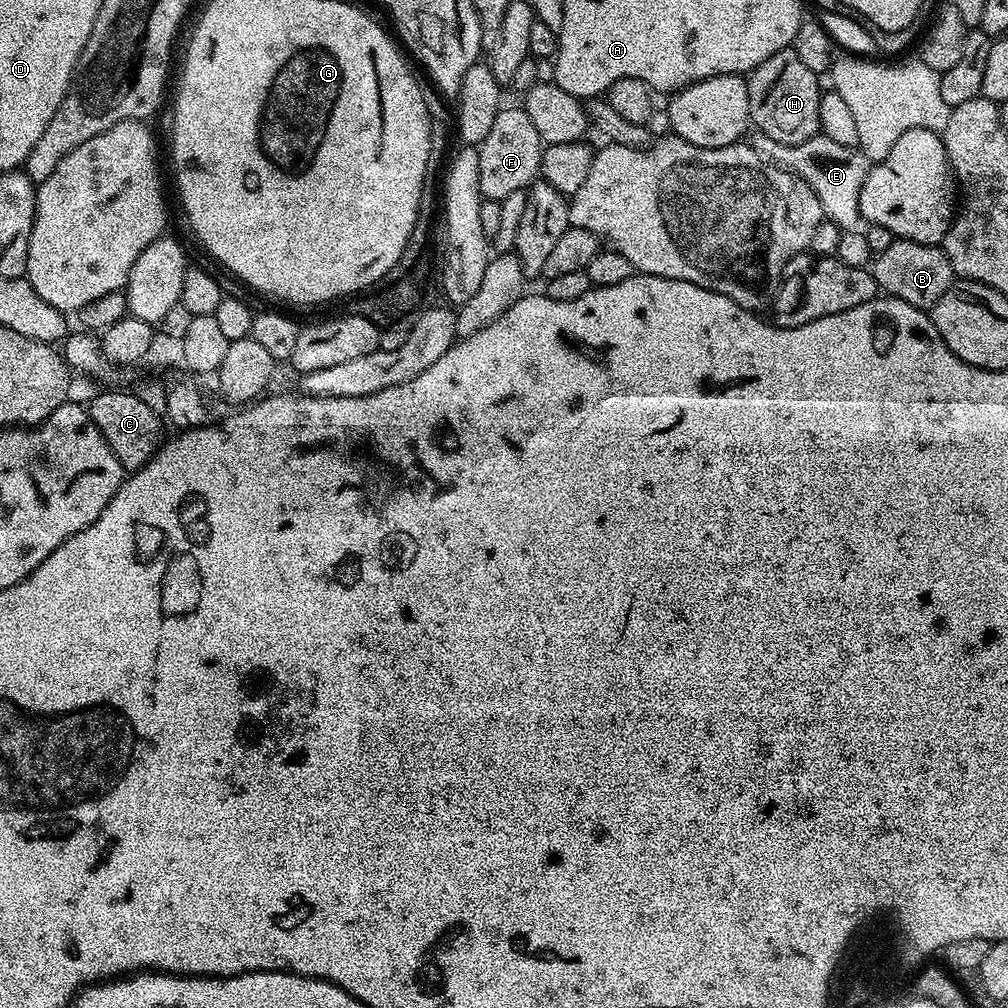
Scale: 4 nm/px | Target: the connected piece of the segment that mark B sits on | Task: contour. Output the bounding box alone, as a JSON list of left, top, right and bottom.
[870,238,954,310]

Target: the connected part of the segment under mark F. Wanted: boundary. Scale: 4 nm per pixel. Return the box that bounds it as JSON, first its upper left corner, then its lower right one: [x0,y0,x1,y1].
[478,107,546,200]

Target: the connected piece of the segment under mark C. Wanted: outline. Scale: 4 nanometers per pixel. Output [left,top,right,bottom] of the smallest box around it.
[87,392,161,471]

